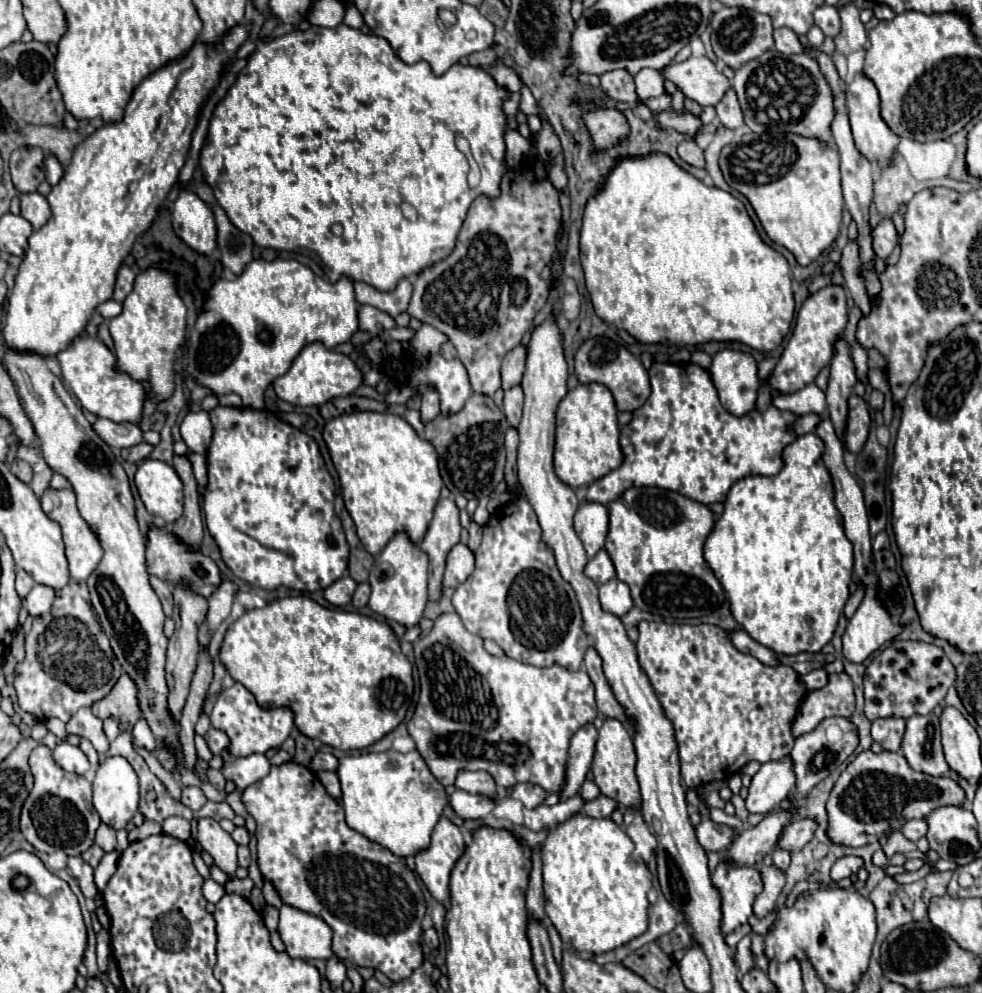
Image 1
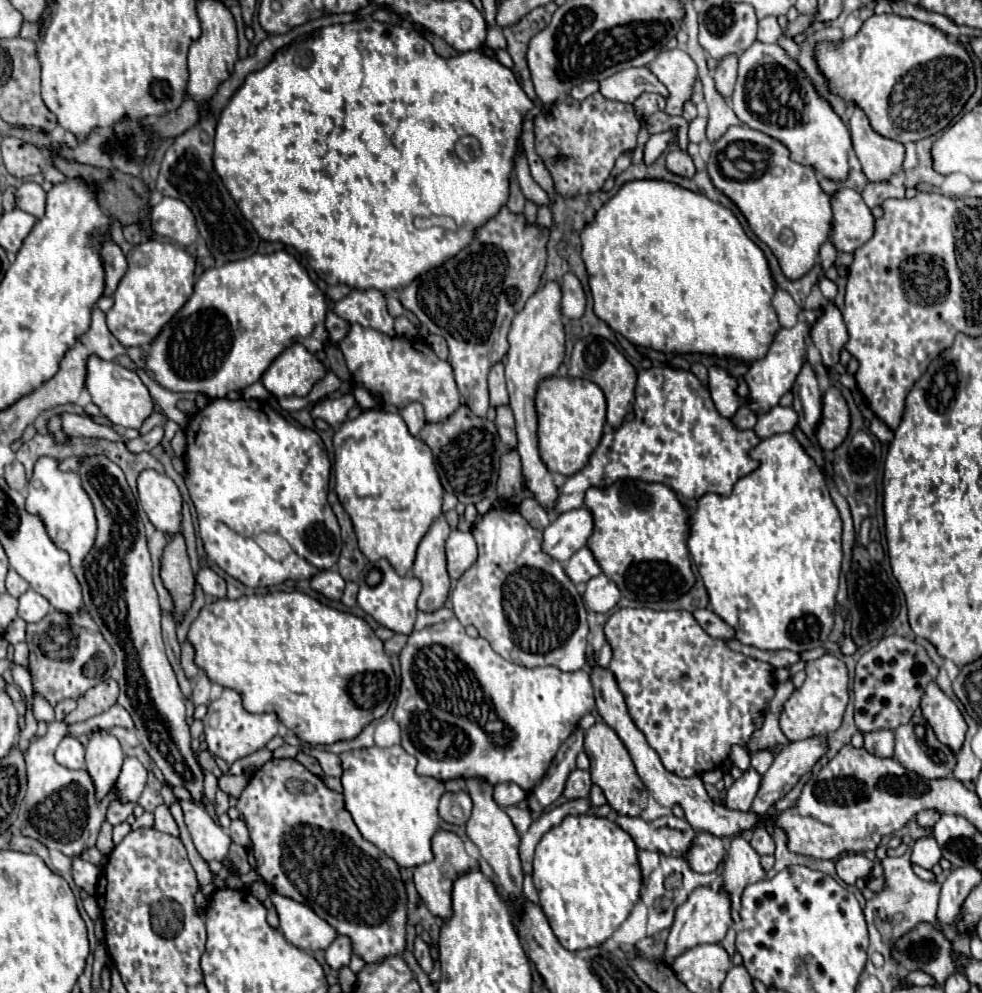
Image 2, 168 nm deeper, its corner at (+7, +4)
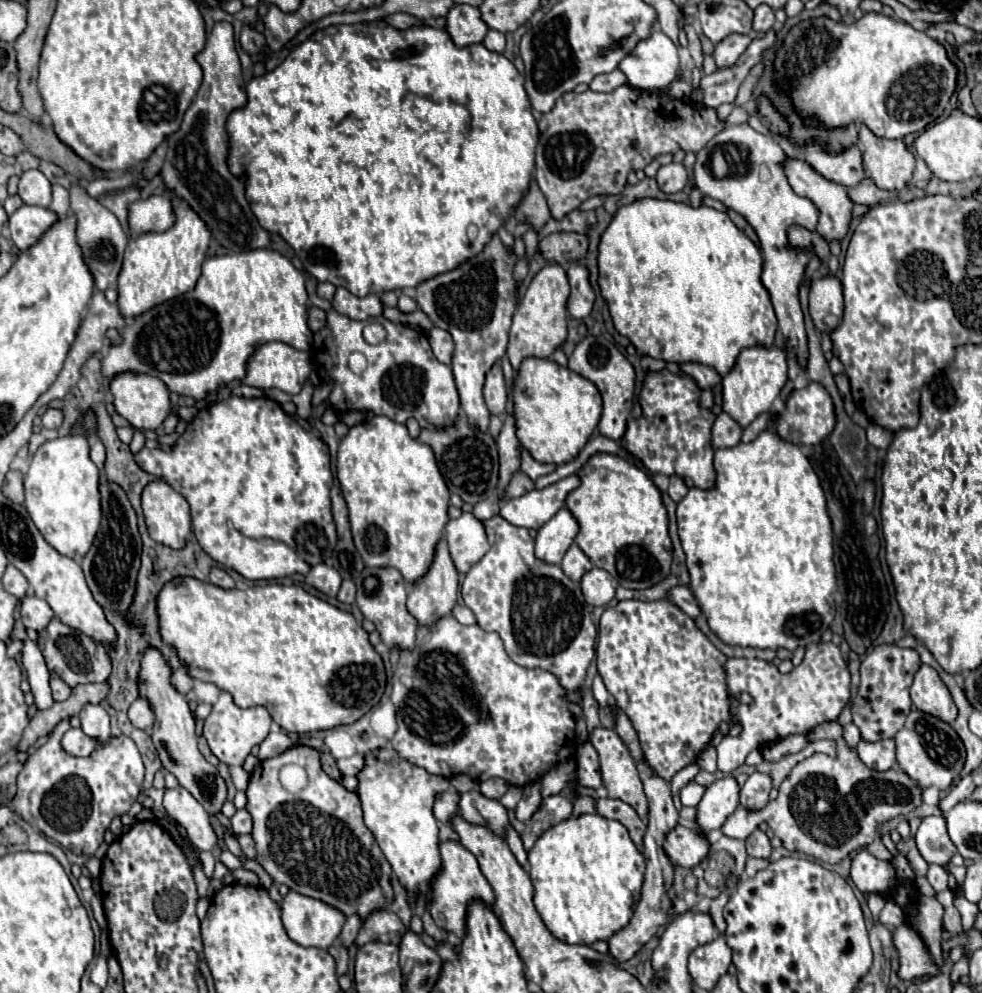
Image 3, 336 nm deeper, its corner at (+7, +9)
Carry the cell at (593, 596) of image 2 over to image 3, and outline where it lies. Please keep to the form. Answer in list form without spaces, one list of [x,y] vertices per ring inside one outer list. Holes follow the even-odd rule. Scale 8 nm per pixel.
[[[591,568],[583,578],[581,578],[581,588],[585,602],[591,606],[607,606],[615,598],[615,588],[617,582],[609,576],[609,572],[601,568]]]

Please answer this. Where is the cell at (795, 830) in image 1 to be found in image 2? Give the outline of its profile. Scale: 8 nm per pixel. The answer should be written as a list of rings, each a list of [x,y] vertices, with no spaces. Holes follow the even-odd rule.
[[[763,827],[755,829],[755,833],[751,837],[751,845],[753,845],[753,849],[759,855],[765,855],[765,853],[773,855],[773,851],[775,851],[775,839],[773,839],[773,835],[769,835],[767,829],[763,829]]]

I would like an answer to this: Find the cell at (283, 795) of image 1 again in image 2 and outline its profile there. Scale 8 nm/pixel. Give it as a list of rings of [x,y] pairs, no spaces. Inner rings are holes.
[[[271,759],[253,773],[247,787],[237,799],[237,809],[245,817],[251,833],[257,871],[279,895],[291,897],[293,901],[311,907],[339,935],[347,935],[351,939],[353,953],[359,955],[365,963],[383,963],[387,957],[405,953],[407,891],[399,873],[399,865],[373,843],[361,837],[343,805],[341,793],[327,789],[317,775],[309,773],[295,759]],[[289,779],[311,783],[315,787],[313,795],[305,795],[303,791],[289,791]]]

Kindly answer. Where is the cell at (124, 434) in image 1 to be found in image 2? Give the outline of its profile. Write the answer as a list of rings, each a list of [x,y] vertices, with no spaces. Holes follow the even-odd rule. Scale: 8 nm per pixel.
[[[63,413],[63,429],[71,437],[87,437],[87,439],[107,439],[107,441],[125,441],[125,437],[113,427],[93,421],[87,415]]]

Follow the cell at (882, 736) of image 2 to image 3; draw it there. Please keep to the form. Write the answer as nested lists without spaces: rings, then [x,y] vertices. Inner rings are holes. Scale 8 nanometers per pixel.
[[[863,740],[857,746],[857,754],[861,762],[871,768],[885,772],[895,766],[895,744],[893,740],[879,740],[877,744],[865,744]]]

